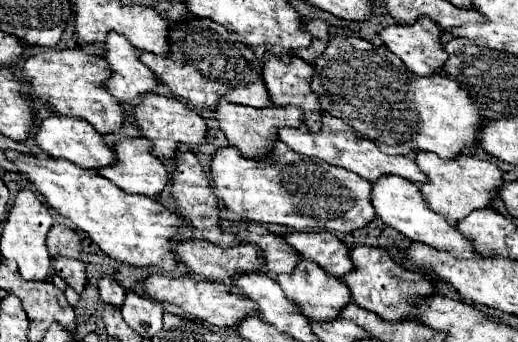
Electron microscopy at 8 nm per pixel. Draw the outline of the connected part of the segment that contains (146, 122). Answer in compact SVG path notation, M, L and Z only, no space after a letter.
M144 93L142 103L138 103L134 109L134 117L136 117L136 125L138 125L140 133L146 139L150 139L152 153L158 159L174 157L178 143L186 143L190 147L200 145L206 135L204 119L198 113L194 113L192 109L188 109L184 103L180 103L176 97L166 97L166 95L158 95L158 93Z

